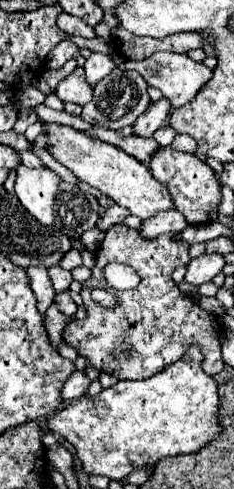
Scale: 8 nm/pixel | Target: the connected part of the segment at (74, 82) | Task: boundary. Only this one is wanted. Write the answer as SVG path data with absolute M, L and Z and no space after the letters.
M76 67L66 79L62 79L54 91L62 101L86 105L92 99L92 85L86 81L84 67Z

